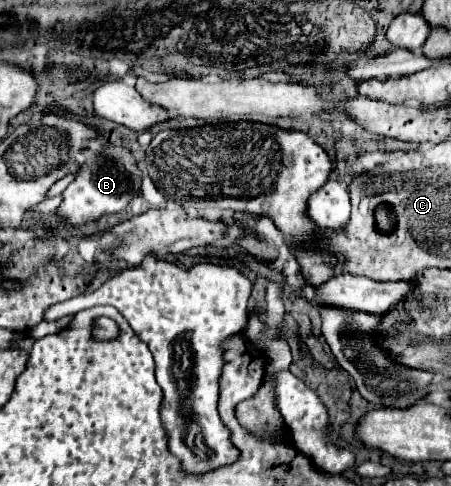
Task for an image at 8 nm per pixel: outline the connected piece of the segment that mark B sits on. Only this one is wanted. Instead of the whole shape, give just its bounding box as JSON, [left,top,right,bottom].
[54,145,140,227]

